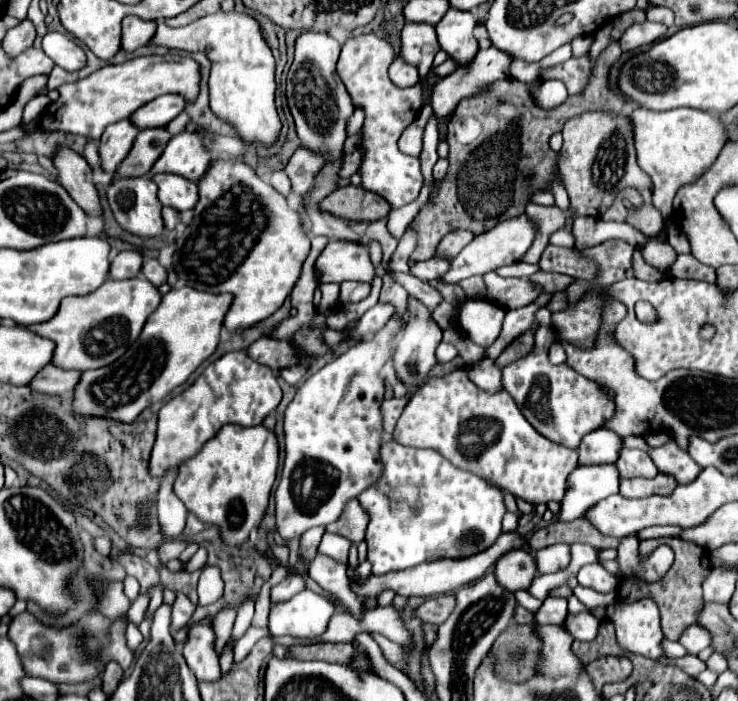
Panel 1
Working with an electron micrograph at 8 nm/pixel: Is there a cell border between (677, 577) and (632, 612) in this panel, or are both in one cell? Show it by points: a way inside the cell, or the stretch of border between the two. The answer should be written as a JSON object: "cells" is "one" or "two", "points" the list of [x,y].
{"cells":"two","points":[[619,601],[621,603],[630,603],[644,598],[653,599],[660,611],[660,624],[664,633],[664,639]]}

